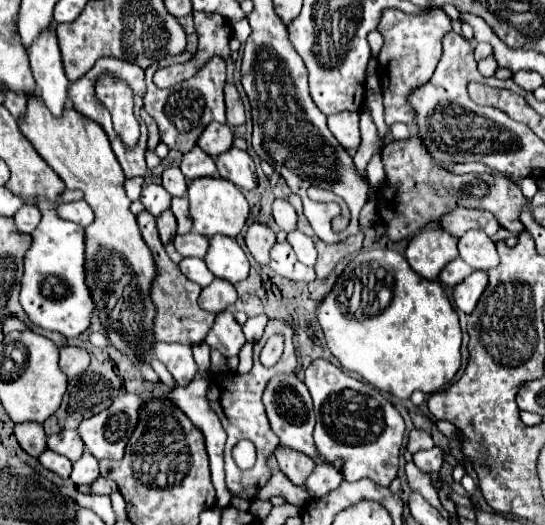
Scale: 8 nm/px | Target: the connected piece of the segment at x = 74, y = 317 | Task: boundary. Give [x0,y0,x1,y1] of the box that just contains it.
[20,199,96,339]

